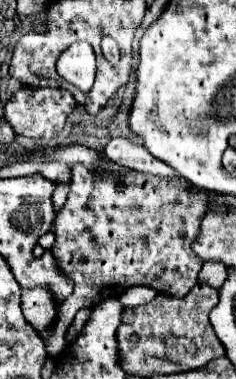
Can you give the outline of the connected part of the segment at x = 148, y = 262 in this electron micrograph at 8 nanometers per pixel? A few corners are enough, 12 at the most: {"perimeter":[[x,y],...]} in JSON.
{"perimeter":[[72,167],[52,253],[74,279],[44,341],[134,285],[184,297],[208,209],[184,179]]}

